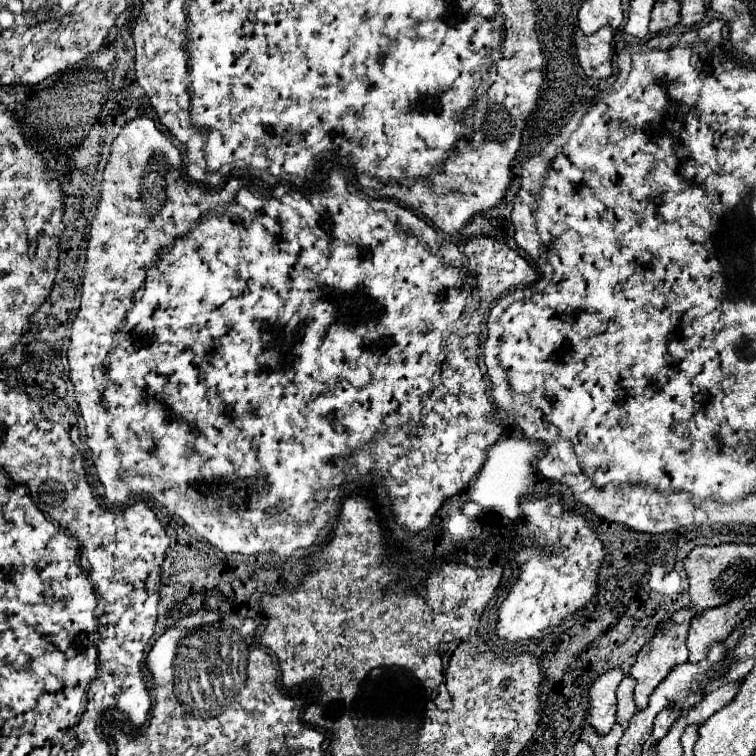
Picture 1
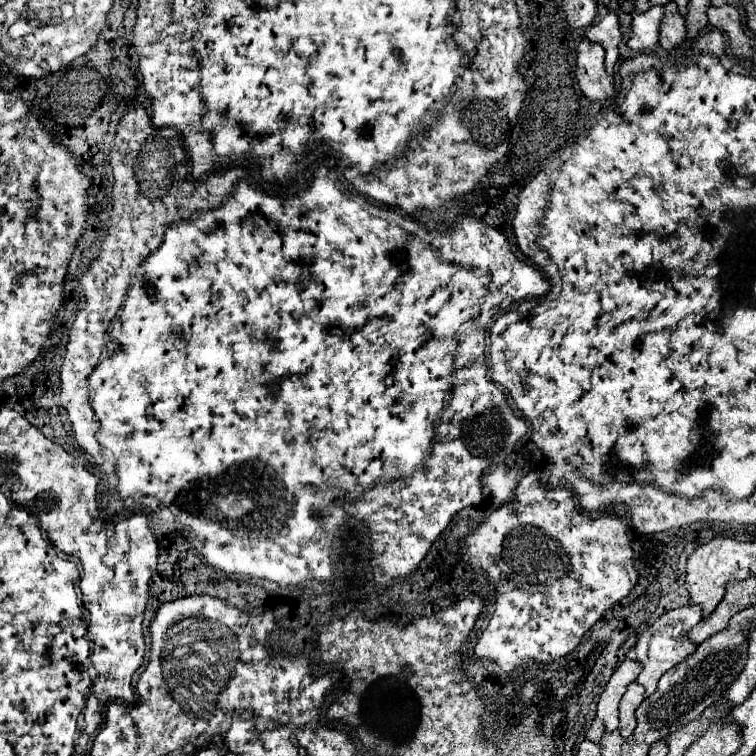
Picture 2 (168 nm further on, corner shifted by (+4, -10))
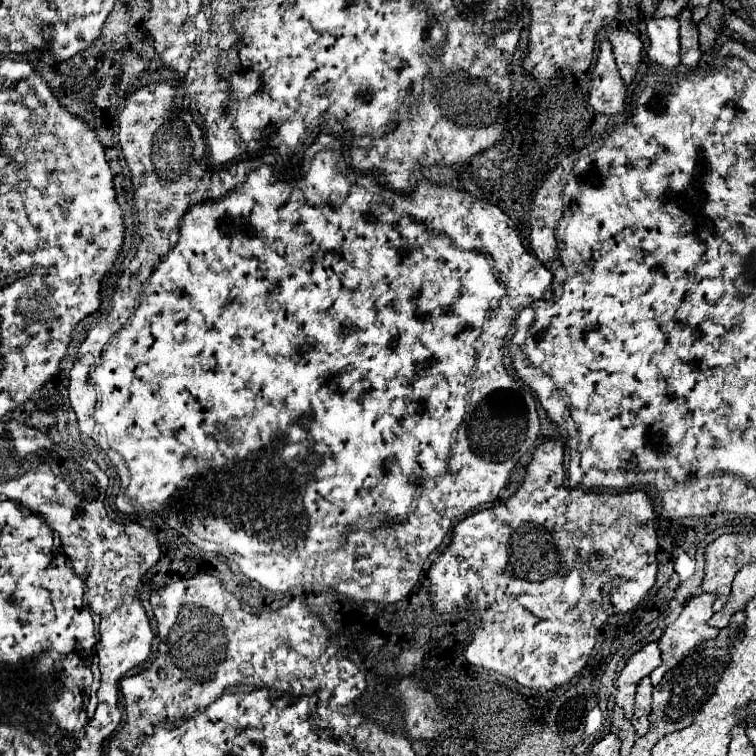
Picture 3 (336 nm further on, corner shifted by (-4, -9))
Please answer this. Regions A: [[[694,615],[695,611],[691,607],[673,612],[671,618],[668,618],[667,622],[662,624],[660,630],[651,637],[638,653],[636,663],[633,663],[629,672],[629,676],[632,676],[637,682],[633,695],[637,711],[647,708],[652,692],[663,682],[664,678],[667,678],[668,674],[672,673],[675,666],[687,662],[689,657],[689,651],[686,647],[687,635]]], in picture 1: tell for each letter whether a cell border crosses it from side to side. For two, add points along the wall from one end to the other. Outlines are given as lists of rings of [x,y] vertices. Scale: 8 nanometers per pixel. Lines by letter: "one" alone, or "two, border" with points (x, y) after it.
A: one

